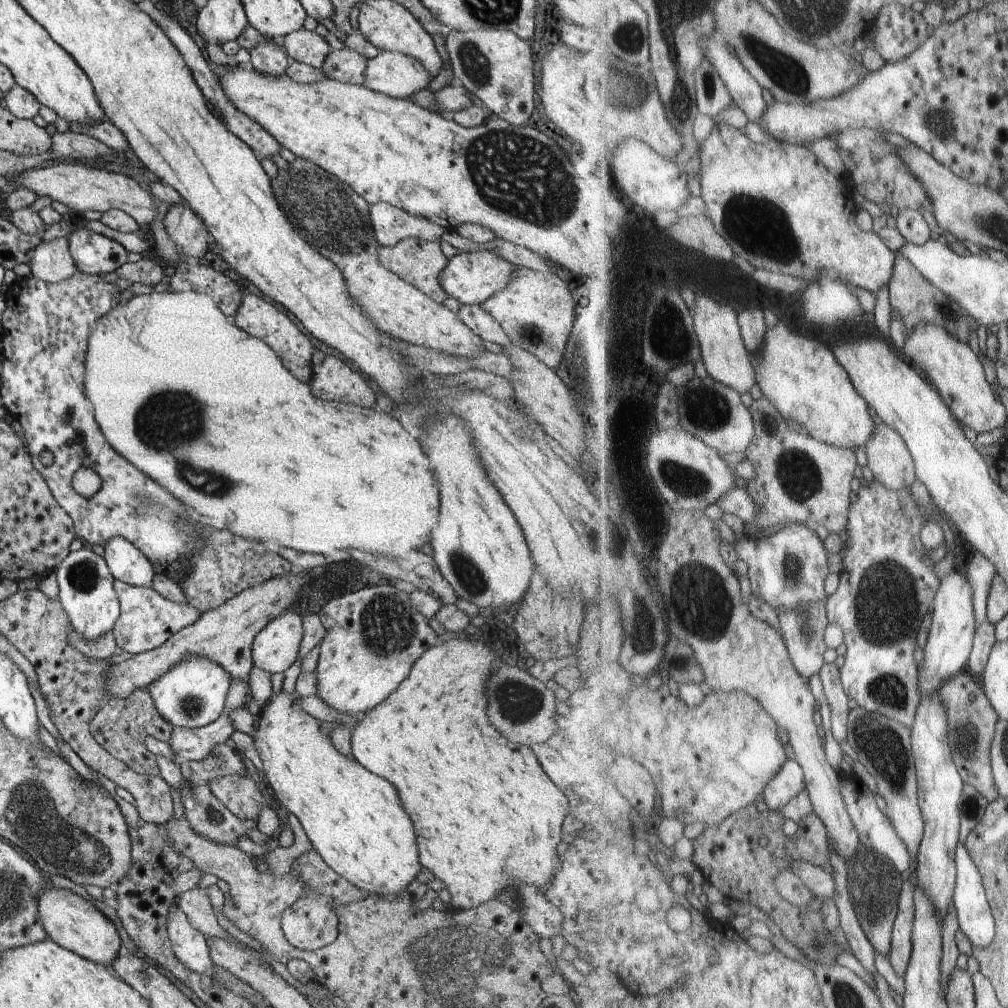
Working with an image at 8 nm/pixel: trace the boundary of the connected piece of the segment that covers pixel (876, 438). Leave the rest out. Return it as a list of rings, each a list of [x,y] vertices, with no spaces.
[[[882,419],[866,448],[874,476],[888,488],[904,490],[918,482],[917,462],[902,433]]]

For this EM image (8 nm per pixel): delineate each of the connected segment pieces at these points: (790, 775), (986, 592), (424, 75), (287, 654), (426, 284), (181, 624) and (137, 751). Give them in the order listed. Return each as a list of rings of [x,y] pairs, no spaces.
[[[794,759],[784,766],[784,770],[768,785],[765,792],[770,809],[783,811],[795,798],[808,789],[807,772],[804,765]]]
[[[982,551],[975,554],[969,566],[970,580],[974,582],[974,588],[976,588],[976,608],[980,623],[990,620],[989,600],[999,570],[996,562],[992,562]]]
[[[378,51],[376,56],[368,60],[366,82],[363,85],[370,88],[370,90],[397,99],[408,99],[410,96],[416,94],[416,92],[426,90],[430,82],[432,82],[432,76],[428,74],[428,70],[416,58],[396,51]]]
[[[287,609],[273,618],[253,640],[253,665],[276,674],[296,662],[304,636],[303,617]]]
[[[404,238],[396,244],[396,246],[384,246],[378,245],[378,262],[392,270],[394,274],[397,274],[405,280],[410,282],[418,288],[418,290],[424,292],[428,296],[432,297],[435,302],[442,303],[448,294],[440,286],[439,276],[440,272],[446,268],[449,259],[443,254],[440,248],[439,240],[426,240],[424,238]]]
[[[115,579],[115,590],[120,603],[120,616],[114,624],[113,634],[116,644],[128,654],[137,655],[158,648],[179,630],[194,624],[201,614],[188,602],[176,604],[152,587],[132,586]]]
[[[136,688],[126,698],[110,697],[90,722],[90,732],[102,744],[102,748],[114,758],[123,760],[128,768],[132,768],[134,772],[144,774],[144,776],[160,775],[157,756],[144,746],[144,740],[157,738],[166,742],[170,740],[172,727],[170,722],[156,710],[147,688]]]

